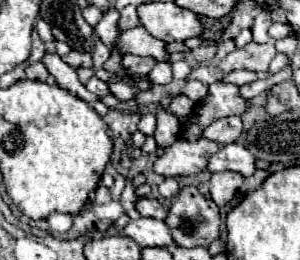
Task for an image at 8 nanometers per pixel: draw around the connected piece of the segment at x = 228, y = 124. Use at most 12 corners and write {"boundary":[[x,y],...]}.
{"boundary":[[240,116],[216,120],[202,132],[208,140],[238,142],[244,132]]}

